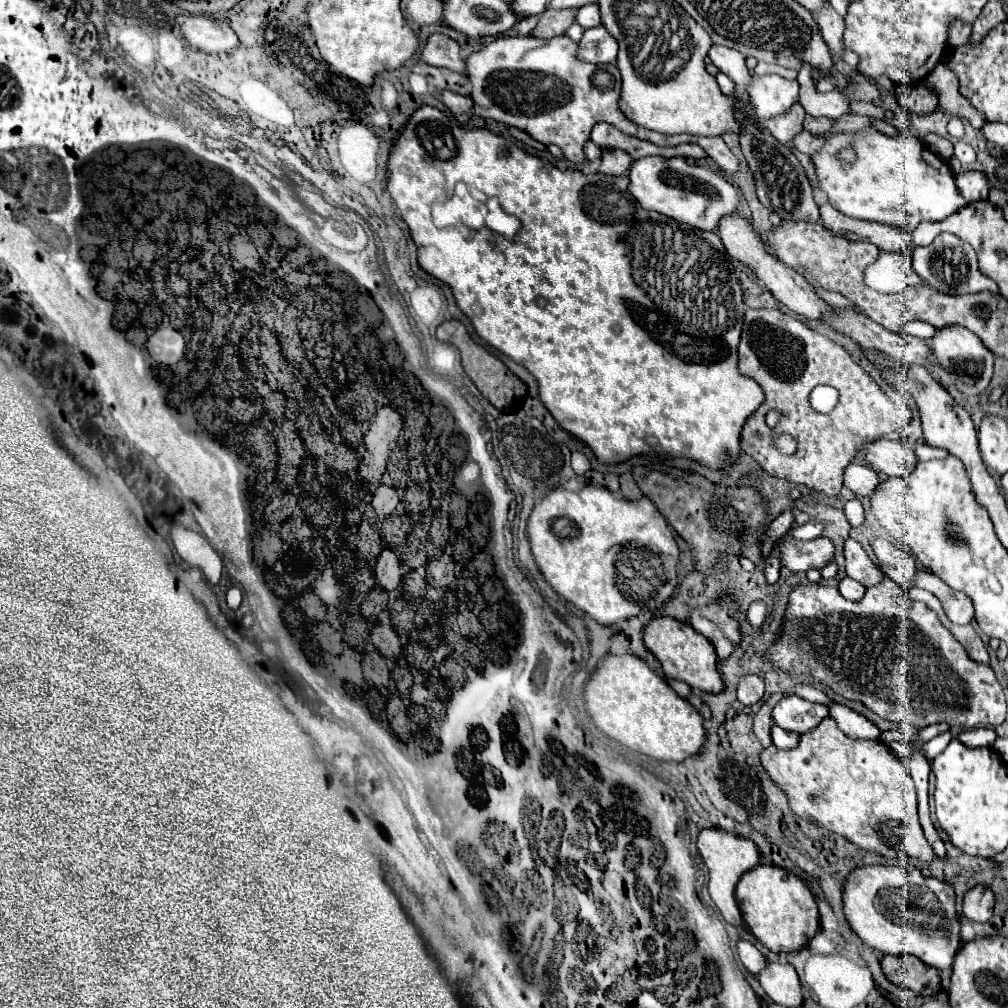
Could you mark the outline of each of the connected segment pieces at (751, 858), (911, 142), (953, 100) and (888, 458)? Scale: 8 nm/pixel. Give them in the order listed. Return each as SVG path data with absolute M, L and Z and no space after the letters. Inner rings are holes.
M702 829L700 835L698 835L698 851L710 871L710 883L708 883L708 889L710 889L710 895L712 895L712 901L716 903L716 907L720 909L722 917L732 923L732 925L742 925L742 913L738 909L738 903L736 903L736 897L734 897L734 889L740 881L740 877L754 869L760 859L758 859L758 847L752 839L748 837L740 837L740 835L730 835L722 829Z
M866 127L856 133L832 133L822 145L822 149L818 149L810 159L816 171L818 189L826 193L828 203L836 211L856 219L892 223L892 225L898 225L902 231L912 233L920 221L942 221L968 205L968 201L960 195L960 189L956 185L956 173L952 171L948 161L928 151L922 139L914 137L912 133L890 137L876 131L874 127ZM842 149L852 149L856 159L852 163L840 159Z
M936 65L928 77L926 83L938 93L940 97L940 107L952 113L959 113L964 116L971 125L980 129L987 121L980 111L978 111L968 99L960 95L958 77L946 67L946 65Z
M878 439L868 443L864 447L864 453L868 465L888 477L908 477L914 473L918 463L912 447L890 439Z

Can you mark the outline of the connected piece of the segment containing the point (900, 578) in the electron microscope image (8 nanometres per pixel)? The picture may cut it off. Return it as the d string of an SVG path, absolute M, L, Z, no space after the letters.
M872 539L872 549L878 557L878 565L884 569L886 577L890 577L894 583L898 583L906 593L914 587L914 581L916 581L916 563L914 559L898 549L896 545L888 543L882 539L882 545L880 545L880 539Z

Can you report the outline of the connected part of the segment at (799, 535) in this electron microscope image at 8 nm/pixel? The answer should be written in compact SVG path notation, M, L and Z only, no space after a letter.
M808 521L808 523L802 523L802 525L792 527L786 535L794 537L794 539L808 541L808 539L814 539L816 535L822 535L822 529L824 529L822 523L818 523L818 521Z

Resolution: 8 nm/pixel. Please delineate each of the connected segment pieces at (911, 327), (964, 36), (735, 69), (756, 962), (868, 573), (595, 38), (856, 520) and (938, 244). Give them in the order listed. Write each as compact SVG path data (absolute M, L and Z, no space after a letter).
M909 321L908 325L904 325L904 331L910 335L916 335L916 337L922 337L922 339L930 339L930 337L934 337L936 327L932 327L930 323L924 323L924 321Z
M954 21L952 27L948 29L948 45L950 47L962 47L970 41L970 35L972 35L972 23Z
M712 45L708 57L710 57L710 61L712 61L722 73L726 73L728 77L734 79L736 89L738 89L736 101L740 101L744 107L748 107L746 83L748 83L748 79L750 79L750 71L746 69L744 55L738 53L736 49L730 49L730 47L724 47L724 45Z
M738 941L738 955L740 955L740 961L744 963L744 967L754 975L766 967L764 955L750 941Z
M846 539L844 555L846 555L846 573L850 579L856 579L864 587L872 587L884 579L884 573L878 569L878 565L872 563L868 553L854 539Z
M604 25L584 31L580 41L580 57L588 63L614 63L618 55L618 41Z
M860 499L848 501L848 503L844 505L844 513L846 513L846 517L848 517L848 521L850 521L852 527L860 527L860 525L864 523L864 509L862 509Z
M940 233L930 245L914 245L914 269L928 285L940 291L956 291L956 293L976 293L976 291L992 291L998 293L996 283L982 275L978 269L978 259L972 247L950 233Z

